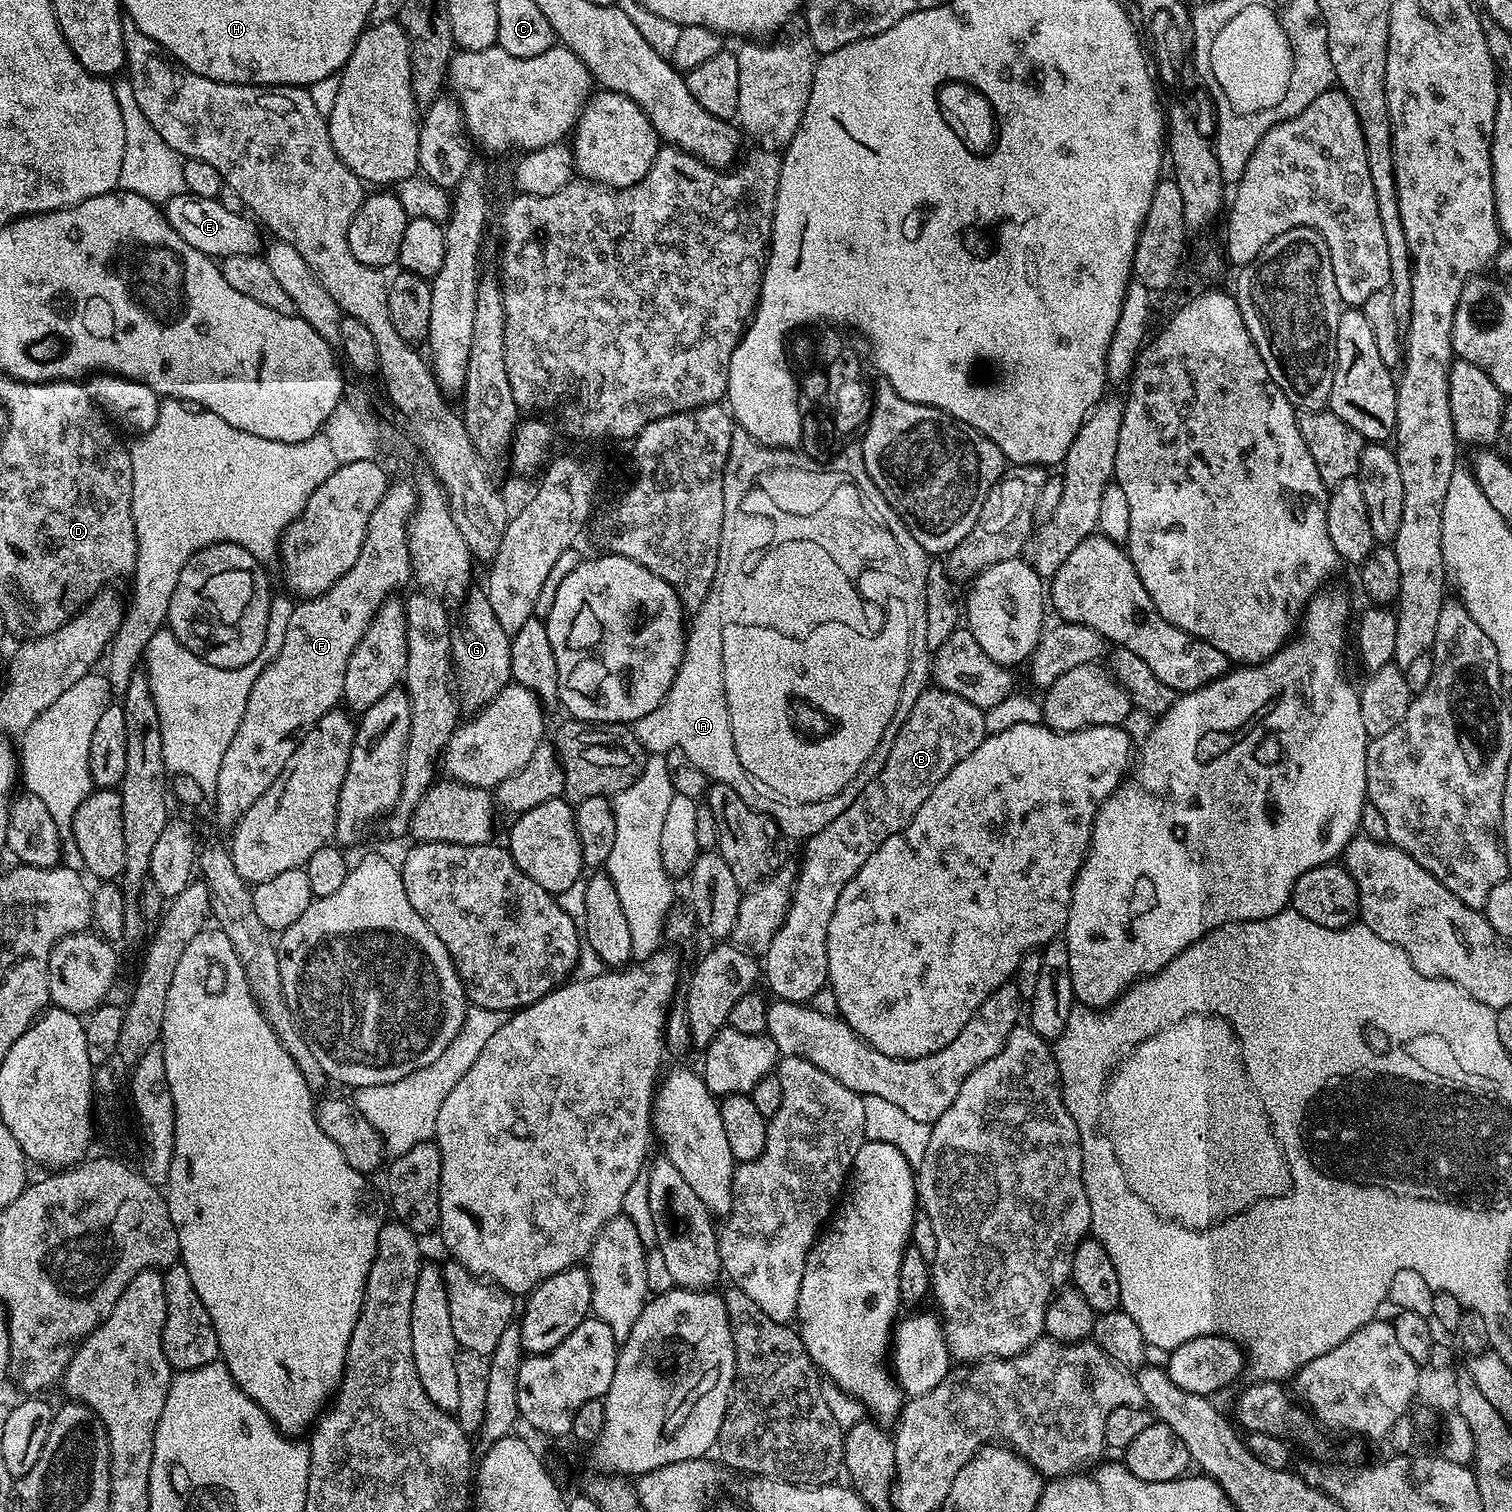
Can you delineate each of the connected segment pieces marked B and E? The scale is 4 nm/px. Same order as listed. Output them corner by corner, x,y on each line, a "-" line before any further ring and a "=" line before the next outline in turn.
937,686
925,690
922,698
914,702
910,718
906,718
906,722
899,726
886,766
882,766
880,773
864,787
854,806
850,806
846,814
834,818
834,822
830,822
826,830
818,830
818,834
803,841
804,861
800,864
800,872
798,868
794,876
792,900
788,904
782,926
774,934
774,942
770,942
768,951
762,956
762,976
765,981
768,979
773,997
803,1004
811,1001
811,996
818,995
820,987
823,989
827,985
826,932
830,914
834,914
834,906
838,906
838,894
842,894
846,882
850,882
850,878
854,878
854,874
858,874
858,870
866,866
866,858
870,858
870,854
874,854
874,850
878,850
878,846
882,846
888,836
900,832
911,822
922,802
930,798
938,782
942,782
942,778
946,778
946,774
950,774
950,770
954,770
954,766
958,766
962,758
974,754
986,735
984,709
=
191,194
175,196
163,205
162,211
164,217
170,222
170,226
178,230
182,242
194,246
194,250
202,254
213,258
223,258
234,254
255,256
261,251
261,229
257,221
243,211
234,213
233,210
226,210
218,198
198,198

